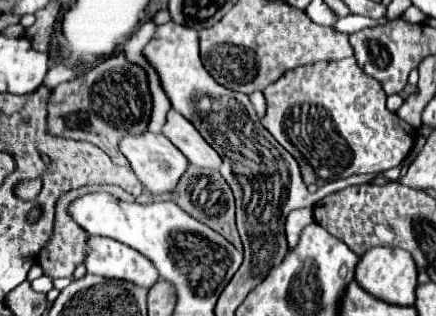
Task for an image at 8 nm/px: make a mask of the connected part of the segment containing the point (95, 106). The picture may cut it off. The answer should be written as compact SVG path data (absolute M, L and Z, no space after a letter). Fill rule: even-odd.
M123 53L101 61L83 77L55 87L47 103L47 131L51 131L51 135L89 141L101 147L111 161L121 165L129 165L119 151L119 139L123 137L123 131L125 135L145 131L149 117L151 97L145 71L129 63Z

